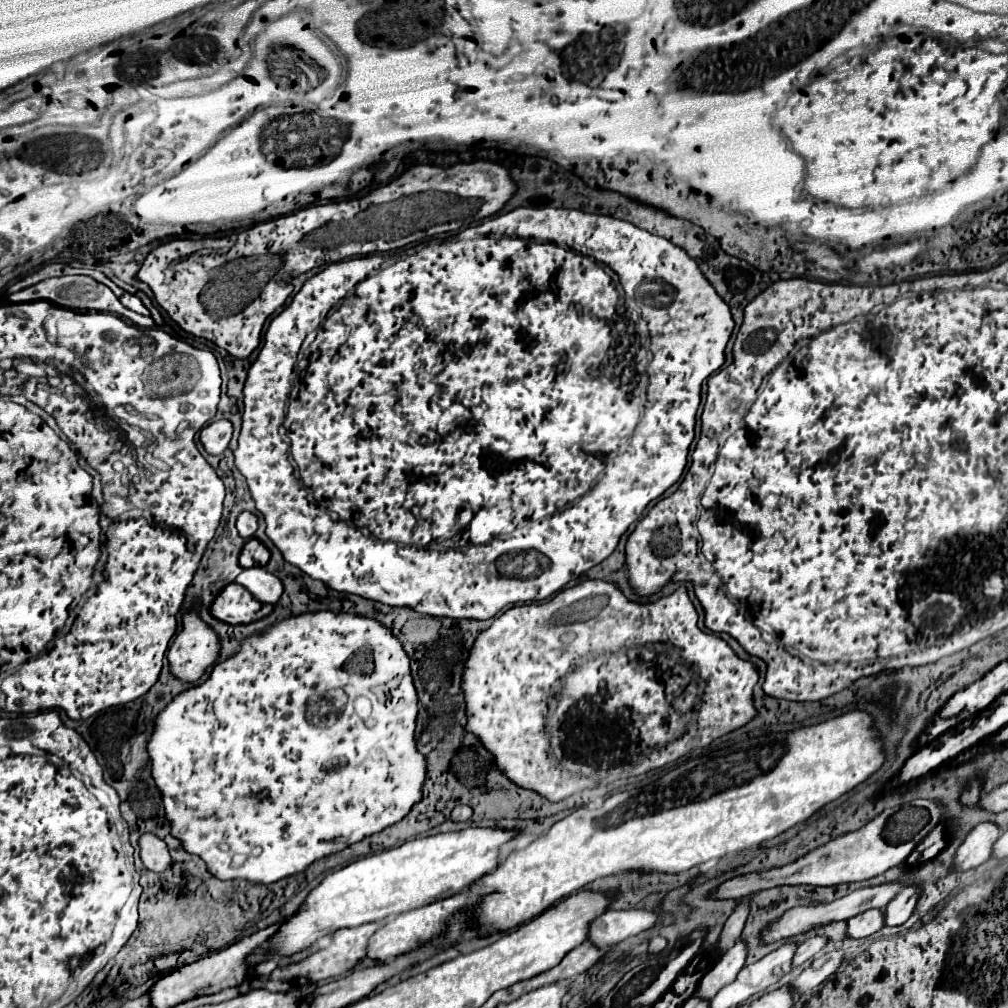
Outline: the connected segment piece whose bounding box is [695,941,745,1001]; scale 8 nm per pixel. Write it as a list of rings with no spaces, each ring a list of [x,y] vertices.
[[[737,941],[737,945],[731,951],[727,951],[715,963],[715,967],[699,981],[695,997],[699,997],[701,1001],[709,1001],[723,985],[731,983],[737,977],[743,965],[745,965],[745,943]]]

